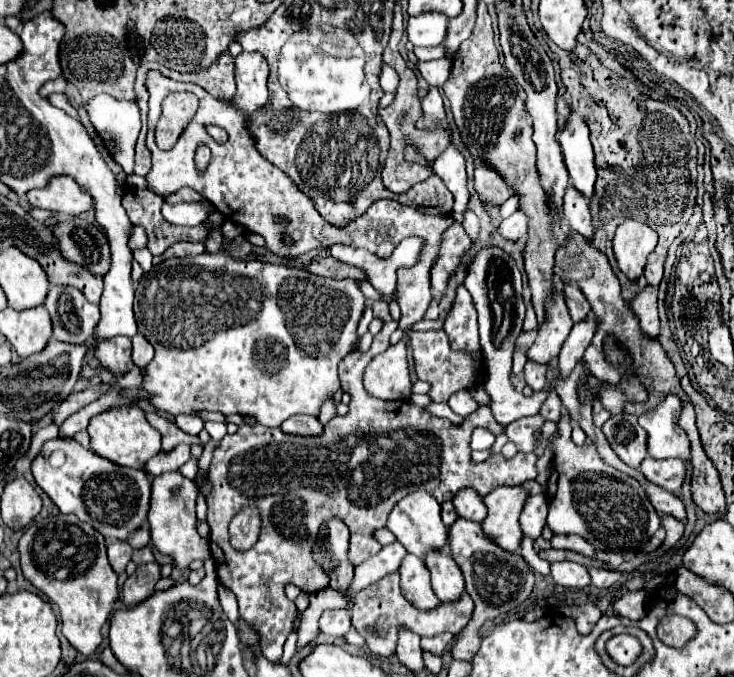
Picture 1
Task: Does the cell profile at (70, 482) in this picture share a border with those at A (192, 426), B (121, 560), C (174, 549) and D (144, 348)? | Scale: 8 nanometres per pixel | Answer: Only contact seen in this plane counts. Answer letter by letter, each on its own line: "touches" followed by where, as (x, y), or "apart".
A: apart
B: touches (117, 539)
C: touches (149, 500)
D: apart

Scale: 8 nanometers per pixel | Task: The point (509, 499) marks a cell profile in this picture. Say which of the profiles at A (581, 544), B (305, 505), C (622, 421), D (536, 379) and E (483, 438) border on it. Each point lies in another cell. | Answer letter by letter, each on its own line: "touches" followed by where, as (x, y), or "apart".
A: apart
B: touches (501, 486)
C: apart
D: apart
E: apart

